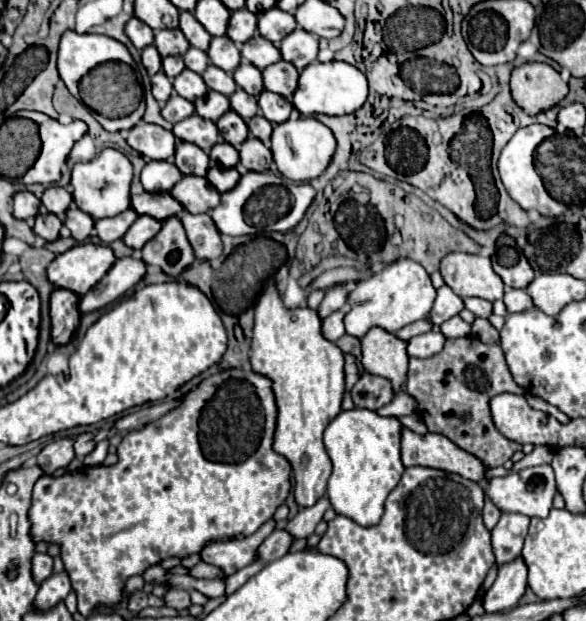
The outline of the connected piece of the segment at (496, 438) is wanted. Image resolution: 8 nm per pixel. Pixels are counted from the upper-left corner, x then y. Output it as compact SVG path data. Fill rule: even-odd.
M475 335L471 337L459 337L459 339L447 339L445 347L441 353L427 357L427 359L409 359L409 379L407 379L407 393L417 401L417 415L425 421L427 429L431 433L443 433L447 439L451 439L457 447L461 447L463 451L475 455L485 467L497 467L503 465L507 459L511 459L511 455L515 451L521 449L519 443L509 441L507 437L503 437L491 419L491 411L489 411L489 401L499 395L499 393L515 393L515 395L523 395L525 389L519 387L515 383L515 379L511 377L503 351L499 345L485 345L481 343Z

